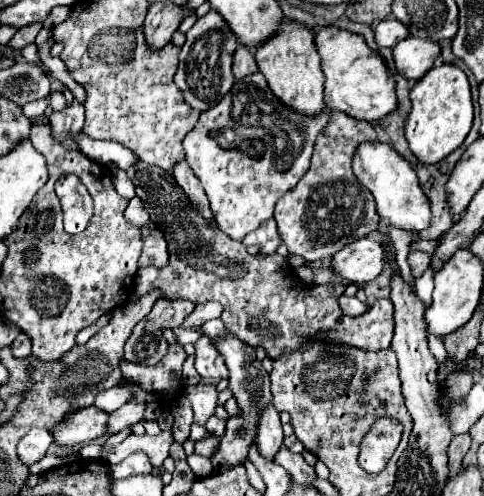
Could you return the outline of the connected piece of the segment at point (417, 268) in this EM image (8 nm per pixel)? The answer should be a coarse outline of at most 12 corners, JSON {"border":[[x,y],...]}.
{"border":[[412,251],[408,263],[412,277],[418,277],[430,267],[430,253]]}

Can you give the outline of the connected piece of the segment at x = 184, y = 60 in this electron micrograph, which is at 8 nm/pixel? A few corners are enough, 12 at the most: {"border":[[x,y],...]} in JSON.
{"border":[[210,11],[186,33],[176,87],[208,111],[234,85],[238,47]]}

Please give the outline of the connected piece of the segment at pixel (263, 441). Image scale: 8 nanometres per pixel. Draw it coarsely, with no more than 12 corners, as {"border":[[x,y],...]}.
{"border":[[272,405],[258,419],[258,443],[266,459],[282,445],[280,415]]}

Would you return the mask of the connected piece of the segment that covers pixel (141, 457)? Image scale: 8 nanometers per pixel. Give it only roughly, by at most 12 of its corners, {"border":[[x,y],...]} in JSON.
{"border":[[144,451],[128,455],[110,467],[114,479],[150,473],[152,465]]}

